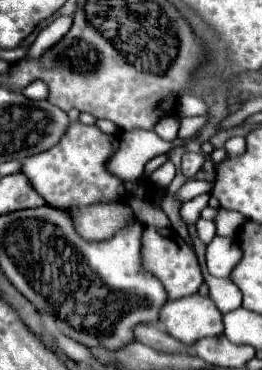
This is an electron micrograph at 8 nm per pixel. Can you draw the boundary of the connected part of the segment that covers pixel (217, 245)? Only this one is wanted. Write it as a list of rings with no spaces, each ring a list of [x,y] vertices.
[[[214,236],[206,246],[206,268],[216,278],[230,278],[232,268],[242,260],[242,250],[232,238]]]

